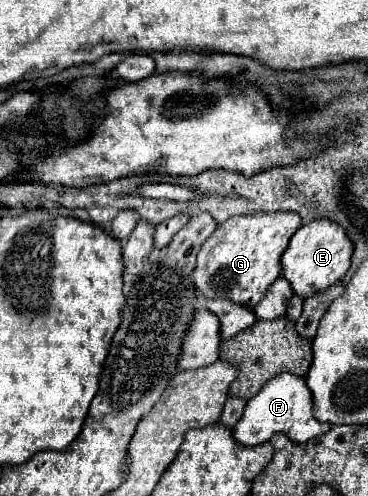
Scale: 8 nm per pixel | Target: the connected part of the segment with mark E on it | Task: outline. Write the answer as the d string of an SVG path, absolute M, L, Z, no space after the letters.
M312 220L302 224L290 238L290 246L282 254L282 276L292 284L294 294L306 298L316 290L324 290L342 280L350 268L350 256L352 242L348 240L348 234L344 234L344 228L332 220Z

